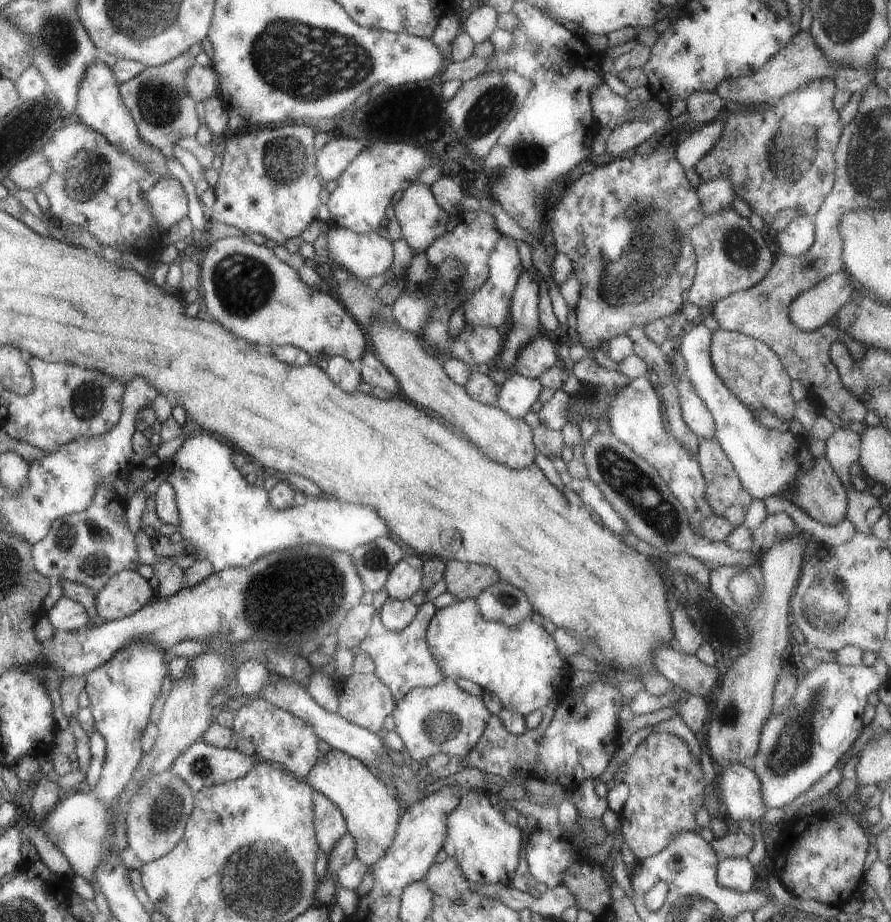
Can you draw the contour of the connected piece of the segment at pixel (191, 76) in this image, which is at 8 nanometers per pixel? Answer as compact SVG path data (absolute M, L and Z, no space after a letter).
M211 62L207 65L193 64L186 71L184 87L187 94L196 102L204 102L208 98L218 96L219 86L220 80Z

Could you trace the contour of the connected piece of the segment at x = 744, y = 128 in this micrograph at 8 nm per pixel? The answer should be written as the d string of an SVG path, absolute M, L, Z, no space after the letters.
M823 77L784 94L771 108L727 113L718 140L693 170L701 182L727 177L734 195L744 200L763 224L770 225L775 213L785 207L814 215L835 180L833 155L842 131L832 105L836 89L832 79Z

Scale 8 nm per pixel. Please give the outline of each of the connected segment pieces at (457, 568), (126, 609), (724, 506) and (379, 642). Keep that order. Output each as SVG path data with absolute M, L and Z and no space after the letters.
M446 560L442 574L446 592L456 599L475 598L483 589L500 580L497 571L490 566Z
M120 570L96 592L93 613L110 621L134 613L151 598L152 591L136 570Z
M696 437L697 448L695 458L697 459L700 473L704 478L704 497L708 502L713 515L722 516L734 528L742 524L746 510L751 504L752 496L741 486L738 476L733 470L731 461L725 456L719 443L714 437Z
M431 602L418 606L413 620L400 631L390 631L383 628L375 610L371 624L367 629L364 640L359 643L359 652L370 656L374 669L373 674L389 689L392 699L396 703L415 687L430 687L439 684L444 679L437 663L433 660L426 645L426 628L435 614L436 608Z

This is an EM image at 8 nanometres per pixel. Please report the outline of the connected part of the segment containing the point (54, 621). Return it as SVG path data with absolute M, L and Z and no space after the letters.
M63 595L44 613L48 623L55 631L83 629L90 617L90 614L86 612L86 608L82 604L73 602Z

